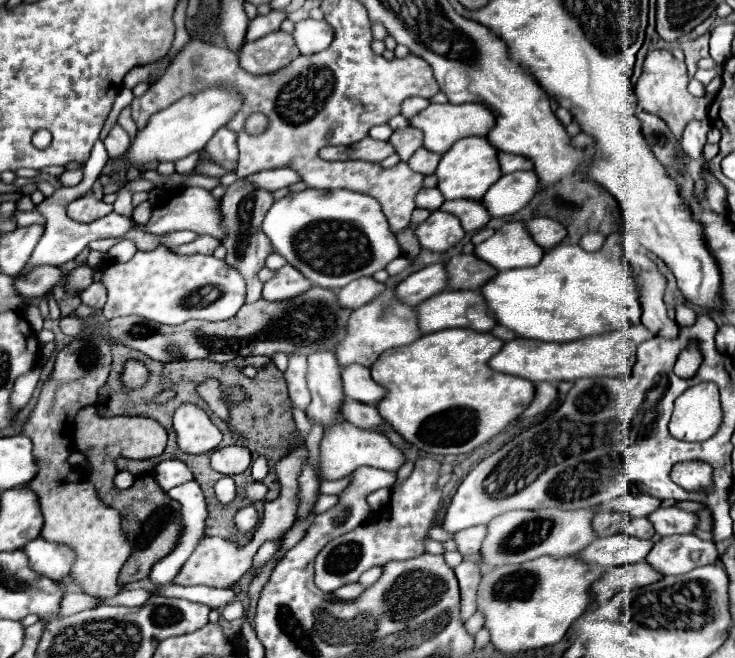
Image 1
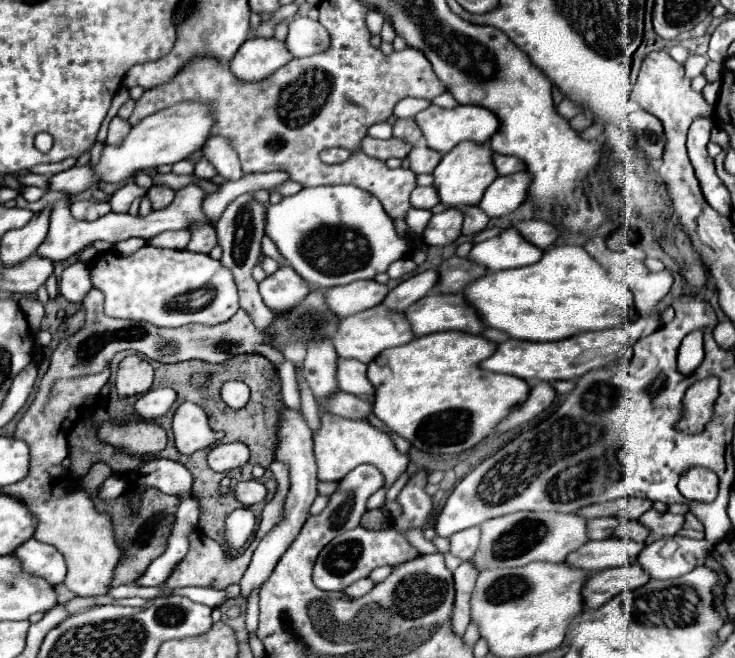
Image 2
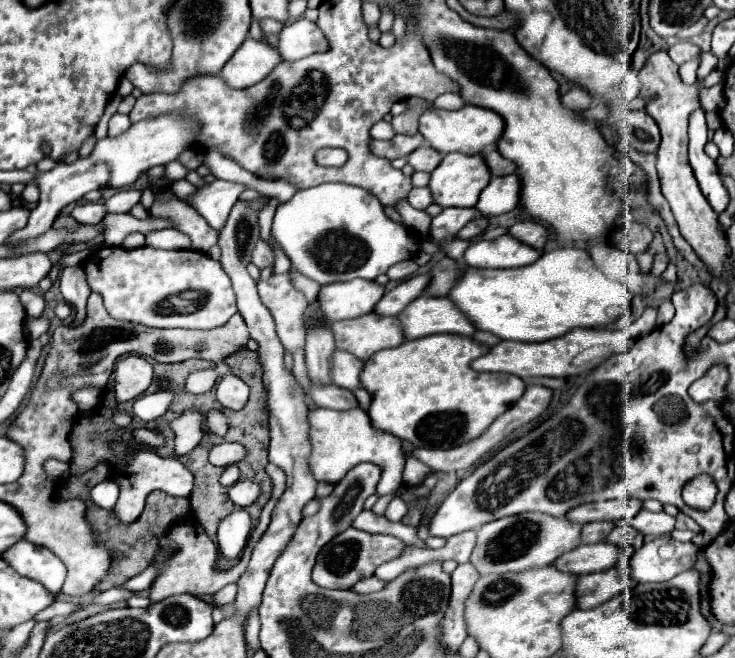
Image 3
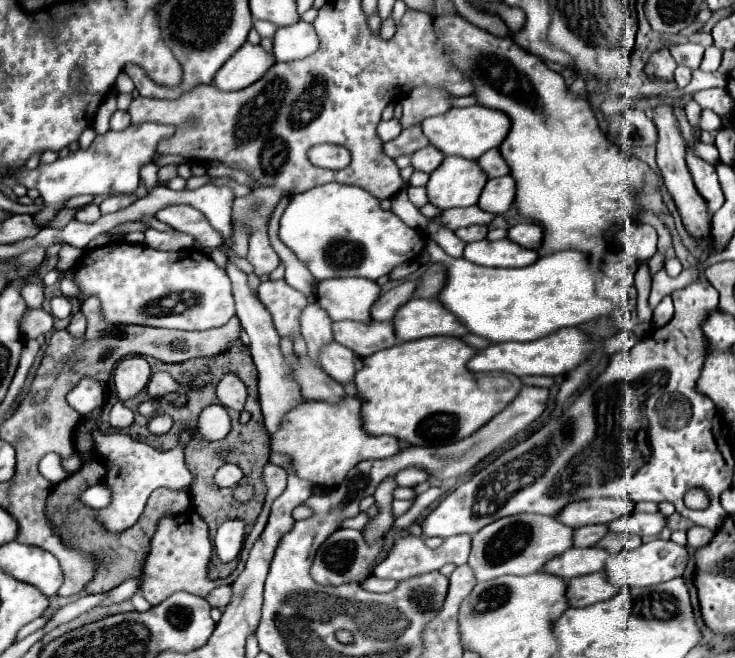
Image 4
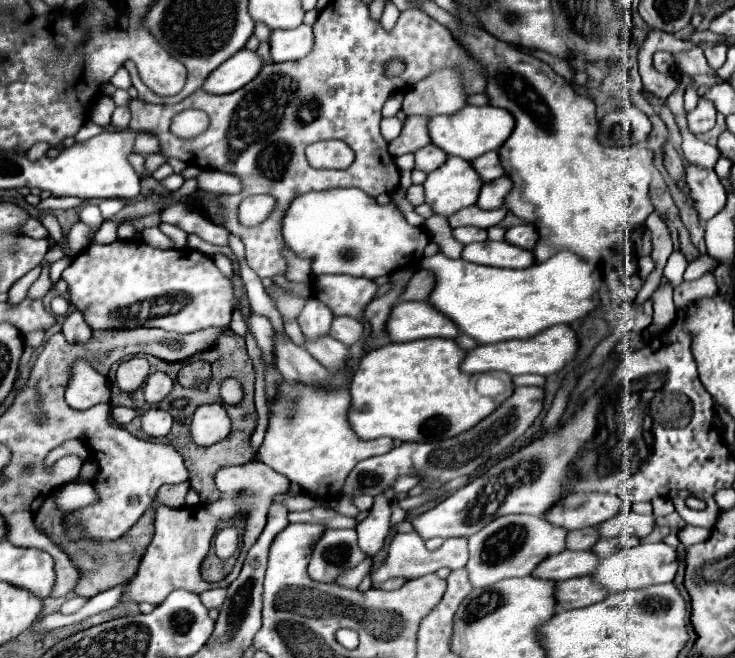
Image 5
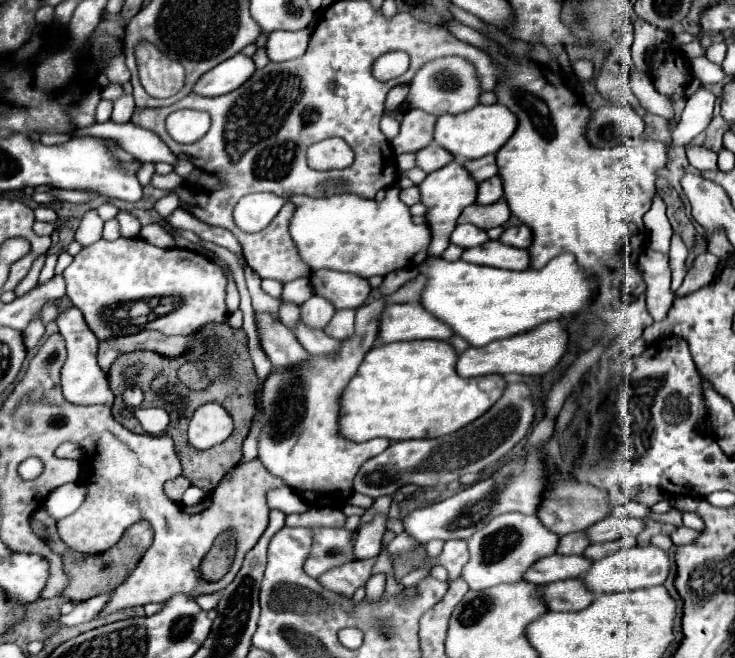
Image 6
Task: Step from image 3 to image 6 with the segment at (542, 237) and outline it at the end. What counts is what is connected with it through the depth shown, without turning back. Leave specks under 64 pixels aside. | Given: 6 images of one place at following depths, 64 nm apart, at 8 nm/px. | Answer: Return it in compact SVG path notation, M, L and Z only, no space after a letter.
M520 224L520 226L514 226L514 228L506 228L498 240L502 244L514 246L514 248L528 248L532 244L532 232L530 232L528 226Z

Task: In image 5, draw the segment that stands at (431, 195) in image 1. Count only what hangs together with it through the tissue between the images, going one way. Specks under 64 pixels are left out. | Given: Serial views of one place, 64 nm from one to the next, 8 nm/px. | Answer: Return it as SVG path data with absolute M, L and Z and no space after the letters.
M410 186L408 190L406 190L406 200L412 204L412 206L418 206L418 204L422 204L424 202L424 190L422 190L422 186Z

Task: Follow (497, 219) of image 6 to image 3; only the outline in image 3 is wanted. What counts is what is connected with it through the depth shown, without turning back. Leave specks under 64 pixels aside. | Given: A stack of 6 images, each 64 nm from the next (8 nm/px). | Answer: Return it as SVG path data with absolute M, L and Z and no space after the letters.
M444 208L436 218L432 218L430 238L440 242L444 238L456 236L460 228L464 228L470 220L480 218L482 214L476 208Z

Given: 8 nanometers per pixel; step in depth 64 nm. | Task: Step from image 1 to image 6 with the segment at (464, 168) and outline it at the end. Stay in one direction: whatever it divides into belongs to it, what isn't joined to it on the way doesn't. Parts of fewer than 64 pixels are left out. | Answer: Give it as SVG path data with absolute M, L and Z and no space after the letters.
M454 160L452 164L448 164L446 168L440 168L436 172L430 172L424 182L418 186L420 188L420 202L428 208L426 212L426 224L430 226L434 238L438 240L438 246L430 248L430 256L442 256L442 252L450 246L450 234L458 224L460 212L476 202L476 188L478 184L474 180L468 180L468 172L464 172L462 164L458 160Z

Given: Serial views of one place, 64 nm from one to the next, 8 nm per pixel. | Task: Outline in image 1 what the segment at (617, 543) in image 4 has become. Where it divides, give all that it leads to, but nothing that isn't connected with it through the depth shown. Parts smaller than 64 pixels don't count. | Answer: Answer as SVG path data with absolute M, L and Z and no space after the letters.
M630 518L624 524L622 532L630 534L630 536L636 536L636 538L642 538L642 540L648 540L648 538L654 536L654 528L646 518Z

